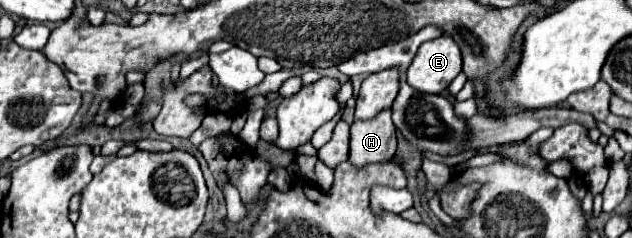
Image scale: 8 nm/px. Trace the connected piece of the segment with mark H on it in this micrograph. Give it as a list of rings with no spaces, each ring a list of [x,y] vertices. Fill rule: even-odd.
[[[381,111],[369,121],[355,121],[351,125],[351,149],[349,161],[361,169],[371,163],[391,161],[397,151],[395,125],[391,121],[391,111]]]

